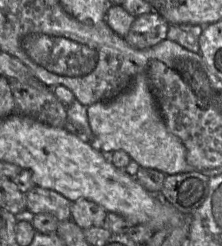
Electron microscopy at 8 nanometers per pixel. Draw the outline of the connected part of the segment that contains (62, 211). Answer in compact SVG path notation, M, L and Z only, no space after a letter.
M36 186L25 193L27 208L30 214L50 214L59 222L71 220L72 202L56 191Z

